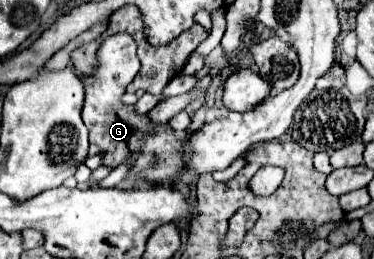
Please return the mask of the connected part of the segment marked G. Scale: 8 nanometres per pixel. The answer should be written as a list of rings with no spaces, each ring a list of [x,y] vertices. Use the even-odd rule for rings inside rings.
[[[117,33],[113,37],[107,37],[99,47],[97,67],[93,69],[93,73],[79,75],[85,87],[85,103],[81,109],[81,119],[89,129],[89,141],[91,141],[89,155],[103,153],[103,165],[117,167],[135,149],[143,147],[143,153],[129,175],[143,175],[151,181],[165,183],[183,165],[183,159],[179,155],[179,139],[173,133],[167,133],[165,127],[153,127],[145,115],[133,113],[131,105],[119,103],[119,97],[125,93],[125,87],[135,79],[139,71],[139,59],[135,51],[137,47],[131,35]]]

